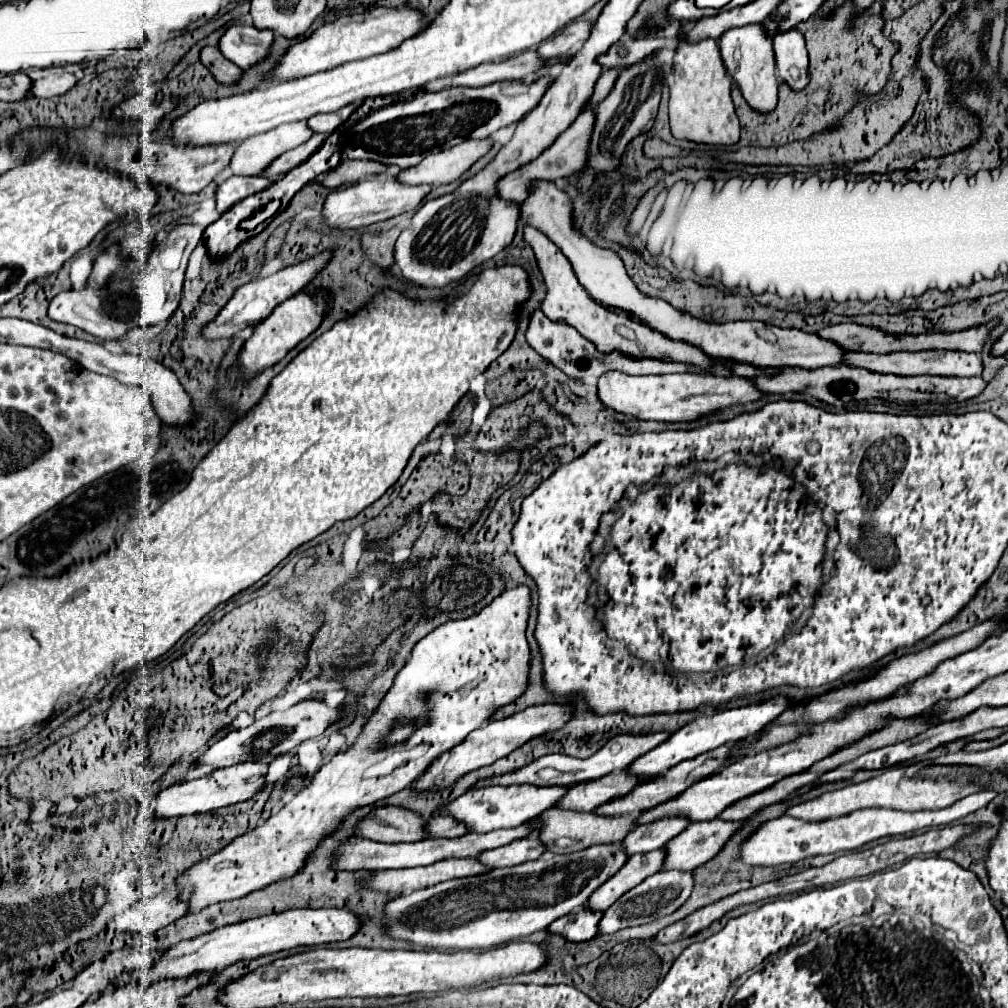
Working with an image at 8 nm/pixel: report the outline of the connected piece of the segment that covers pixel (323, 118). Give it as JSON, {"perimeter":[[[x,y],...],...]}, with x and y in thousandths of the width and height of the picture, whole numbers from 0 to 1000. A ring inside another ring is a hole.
{"perimeter":[[[354,101],[354,103],[344,103],[342,107],[336,107],[334,111],[311,115],[311,117],[307,117],[307,127],[309,127],[311,131],[328,133],[328,131],[334,129],[338,123],[342,123],[342,119],[346,119],[346,115],[348,115],[354,107],[356,107],[356,101]]]}

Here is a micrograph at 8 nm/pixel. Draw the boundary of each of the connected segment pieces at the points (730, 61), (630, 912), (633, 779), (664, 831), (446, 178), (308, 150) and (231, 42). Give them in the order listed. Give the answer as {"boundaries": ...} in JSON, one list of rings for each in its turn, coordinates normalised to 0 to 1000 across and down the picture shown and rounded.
{"boundaries":[[[[745,24],[735,28],[725,28],[715,36],[715,58],[719,62],[719,67],[725,71],[727,79],[733,83],[737,97],[743,101],[745,107],[751,107],[753,111],[763,111],[771,103],[771,73],[769,73],[769,54],[767,54],[767,42],[761,34],[757,24]]],[[[674,863],[652,865],[644,871],[640,871],[636,877],[632,877],[632,881],[626,881],[624,885],[620,885],[620,889],[616,889],[616,893],[612,893],[612,897],[606,897],[600,903],[600,909],[596,911],[596,917],[592,919],[594,927],[608,927],[612,923],[644,917],[656,909],[662,909],[662,907],[670,905],[684,891],[686,883],[688,883],[686,865],[674,865]]],[[[618,764],[618,766],[606,766],[592,774],[574,776],[570,780],[563,780],[563,786],[557,792],[557,798],[553,798],[553,802],[588,806],[592,800],[604,796],[606,792],[626,786],[636,774],[640,772],[628,770]]],[[[658,812],[648,817],[636,817],[626,823],[624,829],[620,829],[620,833],[616,833],[614,837],[616,841],[620,841],[620,845],[624,845],[624,849],[654,843],[660,839],[662,833],[678,825],[682,817],[684,813],[680,812]]],[[[461,139],[455,145],[424,155],[418,163],[402,167],[394,173],[394,181],[416,185],[438,185],[453,179],[471,159],[475,159],[487,147],[489,139]]],[[[311,133],[309,139],[305,139],[303,143],[291,147],[289,151],[279,153],[277,159],[271,159],[271,163],[263,169],[263,173],[269,175],[269,177],[275,175],[275,173],[285,173],[289,167],[293,167],[293,165],[297,165],[299,161],[303,161],[303,159],[320,143],[320,139],[322,139],[320,133]]],[[[231,24],[217,40],[217,50],[223,58],[233,62],[239,69],[251,65],[253,62],[265,56],[267,46],[271,42],[271,32],[257,30],[251,24],[239,26]]]]}

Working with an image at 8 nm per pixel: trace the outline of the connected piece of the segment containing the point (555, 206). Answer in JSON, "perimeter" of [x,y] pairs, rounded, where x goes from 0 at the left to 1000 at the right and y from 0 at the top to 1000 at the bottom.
{"perimeter":[[[533,179],[529,183],[529,190],[525,190],[525,198],[515,202],[515,220],[519,224],[529,224],[537,228],[547,240],[551,240],[557,250],[564,256],[574,280],[578,286],[596,300],[598,304],[612,304],[628,313],[632,313],[636,319],[644,321],[646,325],[658,329],[660,333],[668,337],[680,337],[684,341],[693,343],[701,353],[705,355],[725,355],[731,359],[743,359],[747,363],[759,365],[759,363],[795,363],[795,365],[814,365],[814,363],[836,363],[836,355],[840,349],[834,349],[830,341],[822,341],[822,337],[814,337],[811,331],[799,331],[795,327],[785,327],[785,325],[773,325],[773,323],[763,323],[757,319],[721,319],[721,321],[703,321],[695,319],[684,312],[678,312],[670,308],[666,302],[660,298],[644,296],[636,292],[626,276],[622,274],[616,256],[606,250],[598,248],[590,242],[586,242],[580,234],[568,228],[566,222],[566,198],[561,190],[557,190],[551,183],[545,183],[543,179]]]}

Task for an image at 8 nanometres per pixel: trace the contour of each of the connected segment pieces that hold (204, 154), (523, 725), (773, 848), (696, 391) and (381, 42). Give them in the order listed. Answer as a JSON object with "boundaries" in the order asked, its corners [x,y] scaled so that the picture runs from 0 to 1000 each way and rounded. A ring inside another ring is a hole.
{"boundaries":[[[[152,141],[152,143],[148,143],[148,147],[142,153],[138,153],[138,159],[140,159],[140,165],[144,165],[144,159],[148,159],[150,155],[152,155],[152,159],[154,159],[154,155],[158,157],[158,161],[156,161],[156,167],[160,169],[160,175],[156,177],[158,183],[156,181],[148,181],[148,183],[166,185],[166,187],[172,187],[176,190],[190,192],[199,190],[209,179],[213,179],[217,169],[221,169],[227,163],[231,149],[233,149],[233,143],[191,147],[191,145],[176,145],[176,143],[170,143],[170,141]],[[186,157],[189,157],[189,159],[186,159]],[[166,159],[170,159],[170,161],[166,161]]],[[[535,698],[535,700],[527,700],[519,706],[513,706],[501,714],[493,714],[493,716],[483,716],[481,720],[469,724],[457,738],[453,738],[451,742],[447,742],[445,746],[441,746],[439,750],[436,750],[426,762],[424,766],[418,768],[418,772],[414,772],[414,784],[420,784],[420,782],[430,782],[430,780],[436,780],[434,778],[434,772],[438,772],[438,780],[445,780],[449,778],[455,770],[467,766],[467,764],[473,764],[477,760],[483,760],[483,758],[489,758],[491,754],[507,748],[511,742],[515,742],[517,738],[521,738],[523,734],[531,732],[531,730],[537,730],[539,726],[547,726],[547,724],[553,724],[557,722],[566,710],[566,704],[563,700],[555,700],[555,698]]],[[[975,784],[969,788],[961,788],[955,794],[949,794],[949,798],[941,802],[926,804],[926,806],[892,806],[892,804],[882,804],[882,802],[858,802],[858,804],[850,804],[834,812],[824,812],[824,813],[814,813],[814,815],[797,815],[785,810],[775,810],[769,813],[755,815],[755,819],[733,837],[733,853],[743,859],[773,859],[773,857],[787,857],[787,855],[813,849],[813,847],[840,845],[840,843],[854,841],[860,835],[866,835],[876,829],[900,827],[906,823],[926,821],[926,819],[939,819],[979,800],[987,790],[989,786]]],[[[602,369],[594,375],[594,395],[600,403],[636,417],[684,419],[705,407],[721,405],[731,399],[751,397],[755,389],[739,375],[713,375],[689,371],[660,371],[660,373],[624,373],[618,369]]],[[[372,8],[364,14],[338,16],[328,24],[320,24],[307,38],[301,38],[287,46],[287,50],[279,56],[275,65],[265,73],[267,81],[283,81],[299,75],[309,75],[313,71],[322,71],[334,67],[342,62],[366,58],[370,54],[380,54],[398,44],[412,34],[416,34],[418,12],[406,8]]]]}

